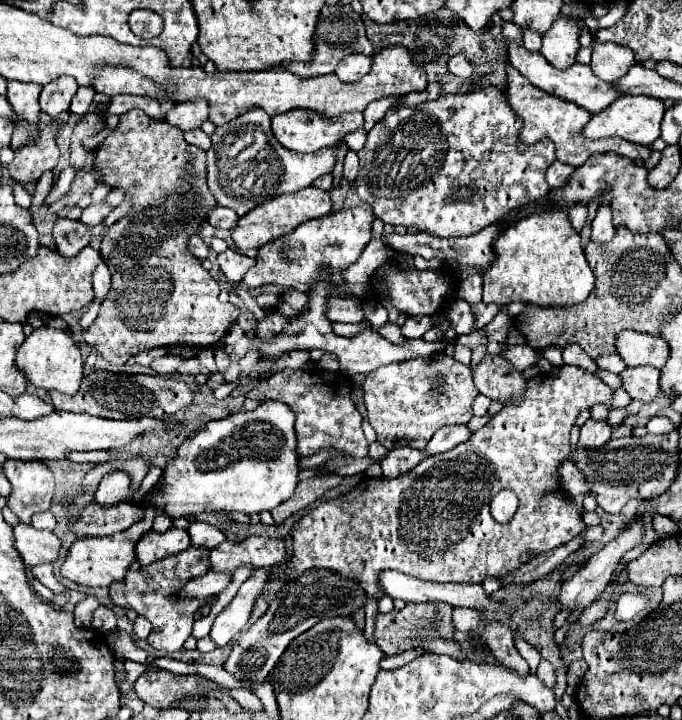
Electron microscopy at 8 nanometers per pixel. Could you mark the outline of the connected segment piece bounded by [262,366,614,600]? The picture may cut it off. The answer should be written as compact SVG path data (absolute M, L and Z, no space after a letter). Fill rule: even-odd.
M562 366L556 374L538 374L526 382L526 400L522 404L504 406L490 422L474 432L466 442L456 448L430 456L430 486L426 486L426 460L412 472L394 480L368 478L354 490L334 500L322 502L318 508L306 512L290 530L294 556L282 576L272 576L262 588L262 596L278 592L290 580L296 580L308 570L326 568L342 576L350 576L362 584L370 598L380 600L384 590L378 584L382 570L398 570L408 576L416 576L428 582L482 582L488 576L500 578L520 568L520 554L534 550L540 556L556 546L566 544L578 536L586 524L582 522L580 508L560 488L558 464L570 452L570 430L582 410L590 410L594 404L604 404L612 410L614 390L606 386L598 374L584 372L578 366ZM502 488L518 494L520 506L512 516L512 522L498 524L490 514L490 498Z

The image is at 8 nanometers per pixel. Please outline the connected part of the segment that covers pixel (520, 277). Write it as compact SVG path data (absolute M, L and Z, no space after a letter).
M532 214L502 232L496 240L496 260L484 272L484 298L490 304L522 302L526 306L576 306L594 290L594 274L586 264L580 234L572 230L568 216Z

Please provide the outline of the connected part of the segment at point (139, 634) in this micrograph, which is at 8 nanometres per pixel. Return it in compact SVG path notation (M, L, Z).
M138 616L136 622L134 622L134 636L136 636L138 640L146 640L148 634L150 634L150 622L148 622L146 618Z

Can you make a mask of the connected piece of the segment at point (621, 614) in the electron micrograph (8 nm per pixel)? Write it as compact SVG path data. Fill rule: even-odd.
M624 592L620 598L618 598L618 608L616 608L616 618L626 622L626 620L632 620L638 612L644 610L644 604L646 604L646 596L640 594L640 592Z

